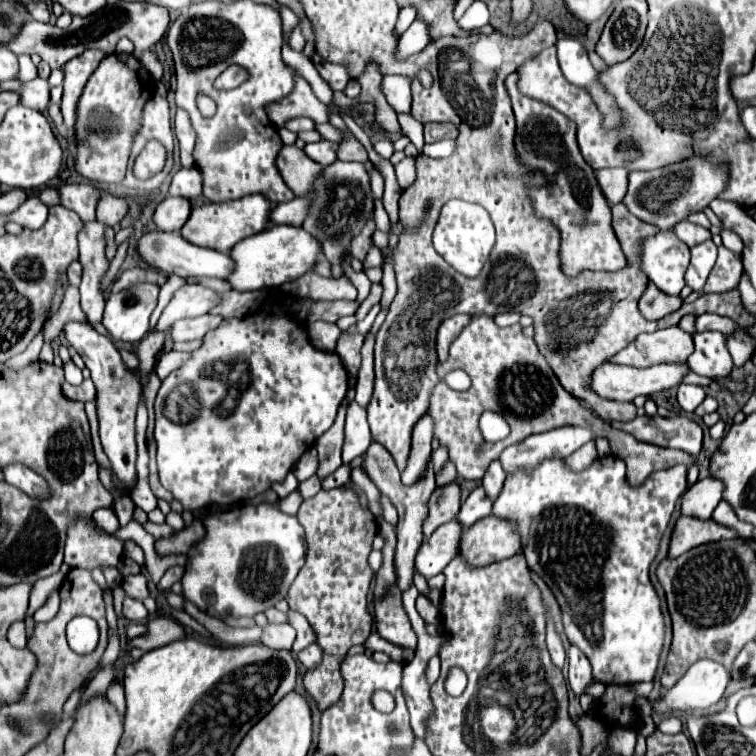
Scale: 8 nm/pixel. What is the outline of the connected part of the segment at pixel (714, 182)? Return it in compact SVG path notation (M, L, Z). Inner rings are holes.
M685 160L681 164L671 164L667 168L649 172L631 172L629 188L623 198L627 210L643 222L659 226L661 230L671 230L677 222L685 220L691 212L699 212L709 206L713 198L725 188L727 172L723 168L711 168L705 160Z

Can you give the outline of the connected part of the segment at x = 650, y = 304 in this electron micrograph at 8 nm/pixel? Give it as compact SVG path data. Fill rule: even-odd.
M647 284L641 302L639 302L639 310L647 320L661 320L663 316L671 314L673 310L677 310L683 304L683 300L679 296L667 296L663 292L659 292L655 288L655 284Z

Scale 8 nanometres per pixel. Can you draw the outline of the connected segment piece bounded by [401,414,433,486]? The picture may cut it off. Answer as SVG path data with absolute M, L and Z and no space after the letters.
M425 414L413 428L411 456L405 472L401 474L405 486L411 486L417 480L421 480L421 476L425 476L431 458L431 440L433 440L433 420L429 418L429 414Z

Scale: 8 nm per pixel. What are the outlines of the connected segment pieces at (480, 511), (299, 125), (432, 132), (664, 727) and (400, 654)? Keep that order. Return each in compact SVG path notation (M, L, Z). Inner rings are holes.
M477 486L469 498L461 504L461 510L457 514L457 520L463 524L463 526L471 526L475 524L477 520L485 518L491 514L491 508L493 508L493 502L487 500L487 494L483 492L483 486Z
M295 118L295 120L287 122L287 128L289 128L291 132L299 134L299 132L303 132L303 130L315 130L315 122L309 120L309 118Z
M425 124L425 142L437 142L443 138L457 138L459 128L455 128L455 124Z
M669 716L669 718L661 720L661 724L657 726L657 730L663 732L663 734L675 734L675 732L681 730L681 720L675 718L675 716Z
M385 642L385 648L383 648L383 644L379 644L379 650L387 652L391 656L391 660L395 660L395 662L403 662L403 660L409 662L411 656L413 656L413 650L407 650L407 648L401 648L401 646L393 646L389 642Z

